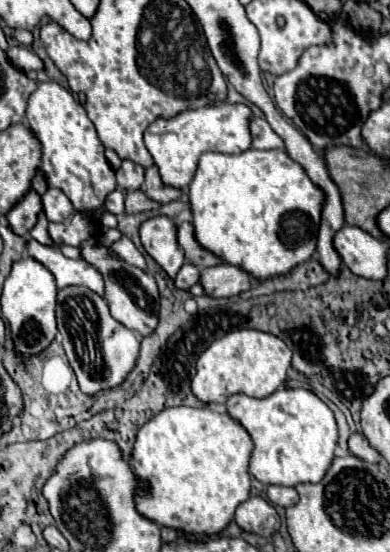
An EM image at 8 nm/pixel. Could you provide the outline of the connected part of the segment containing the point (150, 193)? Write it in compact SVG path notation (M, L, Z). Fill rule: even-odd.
M156 166L146 168L146 180L144 180L144 184L142 184L142 192L144 192L150 200L156 200L156 202L160 202L160 204L178 200L178 196L180 196L180 190L172 190L170 186L164 186L164 184L160 182L160 174L158 174Z

